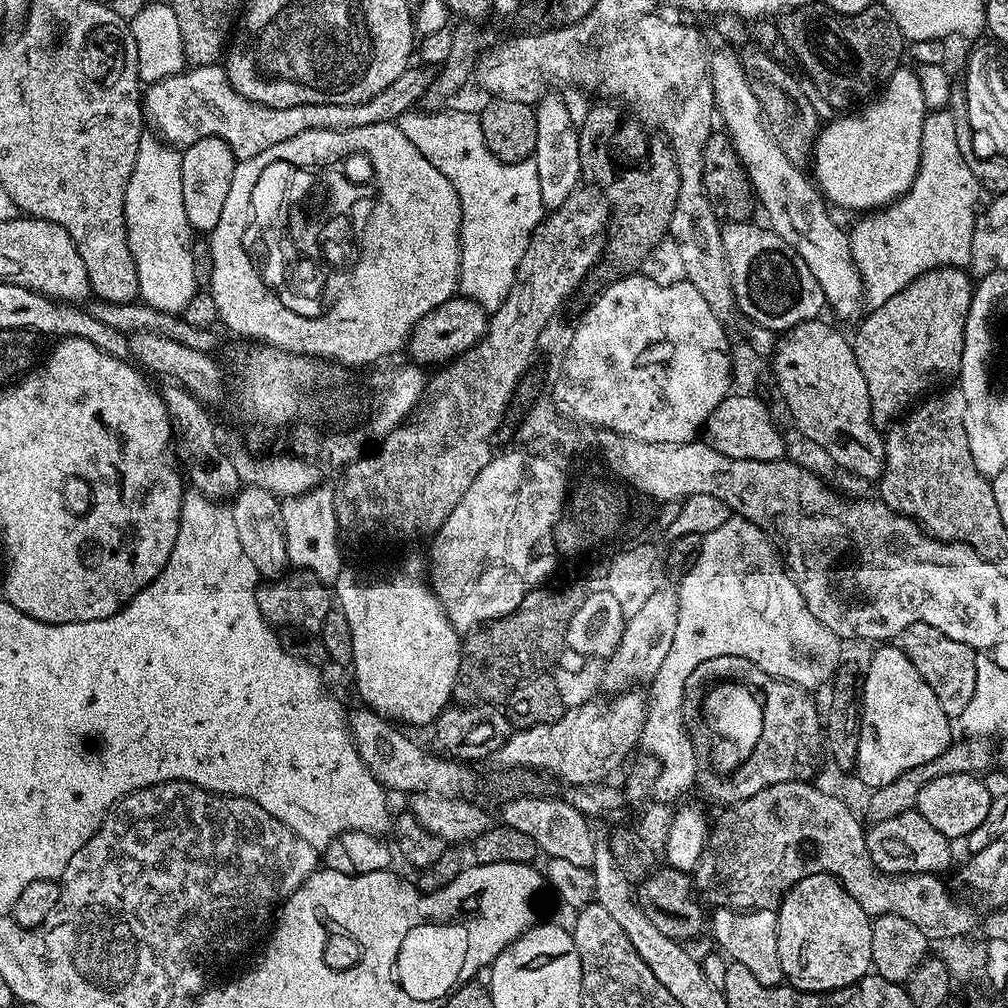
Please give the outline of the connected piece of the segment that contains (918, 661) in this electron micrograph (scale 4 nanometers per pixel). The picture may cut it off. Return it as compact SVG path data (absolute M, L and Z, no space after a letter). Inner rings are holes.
M914 622L906 626L898 637L898 647L914 662L914 670L926 678L930 690L938 694L938 702L949 718L959 718L962 710L974 698L974 682L976 681L977 649L966 646L966 642L954 642L954 638L946 638L942 630L934 630L934 626L926 626L926 622Z

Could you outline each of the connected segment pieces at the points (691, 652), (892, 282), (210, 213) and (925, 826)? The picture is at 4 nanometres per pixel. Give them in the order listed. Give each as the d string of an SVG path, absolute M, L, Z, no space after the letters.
M732 514L718 530L704 533L700 542L700 553L687 572L679 577L680 588L675 589L678 598L678 627L674 629L674 642L662 666L677 664L693 677L703 664L720 660L723 656L733 656L736 660L749 660L756 670L765 672L774 679L785 680L807 690L815 690L831 681L841 663L842 641L835 636L806 606L802 594L792 577L789 576L784 561L768 535L749 520Z
M932 110L924 117L922 126L922 154L918 174L904 196L899 196L888 207L861 215L848 232L848 241L854 262L864 283L864 298L872 308L882 306L894 298L898 290L906 290L914 278L935 268L964 268L971 265L970 246L978 215L976 203L982 197L980 183L970 170L962 150L958 150L958 134L954 131L954 114L951 110Z
M217 136L202 138L187 145L180 152L182 162L182 202L186 206L186 218L197 233L211 234L218 226L222 214L222 205L226 203L226 194L230 194L230 182L238 163L236 155L225 140Z
M918 811L894 814L894 818L877 820L871 827L866 832L866 846L874 866L881 872L889 872L891 876L906 876L914 872L940 874L952 860L953 845L948 837L938 834L938 830L934 830L934 826L930 826Z

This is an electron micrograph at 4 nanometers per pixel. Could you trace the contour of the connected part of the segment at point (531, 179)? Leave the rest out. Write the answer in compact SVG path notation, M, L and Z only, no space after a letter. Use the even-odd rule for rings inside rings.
M448 106L440 112L425 112L421 110L409 110L394 121L402 130L402 134L406 134L406 138L410 138L410 142L414 142L414 147L422 153L433 166L438 166L438 170L442 170L442 174L446 174L446 178L454 186L454 190L458 194L458 202L460 203L460 282L459 291L465 296L469 296L474 302L478 302L478 306L482 306L484 311L491 314L500 309L502 302L510 294L510 290L516 281L516 271L522 262L522 258L528 249L528 243L532 240L532 232L540 221L546 215L546 209L542 202L542 194L538 186L538 166L535 159L523 160L522 162L514 162L513 164L503 164L499 158L491 152L486 146L486 142L482 138L482 126L480 125L479 115L475 111L463 112L460 108Z

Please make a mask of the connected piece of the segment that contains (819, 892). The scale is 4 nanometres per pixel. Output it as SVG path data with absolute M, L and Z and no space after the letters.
M815 872L799 880L780 899L775 914L778 922L778 960L782 962L784 980L791 987L800 992L829 992L850 986L869 975L872 966L870 934L873 917L868 916L866 910L854 902L854 898L850 898L843 884L829 872Z

